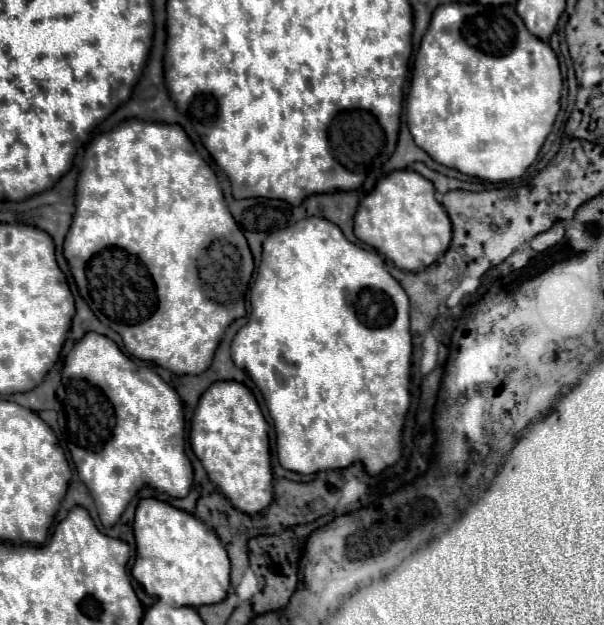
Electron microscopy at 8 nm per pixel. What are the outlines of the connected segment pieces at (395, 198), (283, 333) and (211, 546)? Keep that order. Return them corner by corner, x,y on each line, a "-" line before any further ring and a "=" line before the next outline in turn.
413,169
391,171
377,181
373,191
359,203
355,235
375,251
391,259
399,269
421,271
435,263
451,241
451,221
435,199
435,187
=
307,217
293,227
273,231
263,241
263,257
259,263
257,279
251,287
251,321
237,331
231,343
231,357
235,365
249,371
251,379
263,393
265,405
273,419
275,435
277,435
277,457
279,463
303,475
329,471
329,469
343,469
353,461
363,461
369,475
381,473
385,467
393,465
401,455
401,427
405,413
409,409
409,371
411,371
411,335
409,335
409,299
401,285
387,273
385,261
379,253
361,249
359,245
345,239
341,229
323,219
323,217
=
155,497
141,499
135,511
137,557
131,575
163,603
201,607
219,603
229,589
229,557
215,531
195,515

